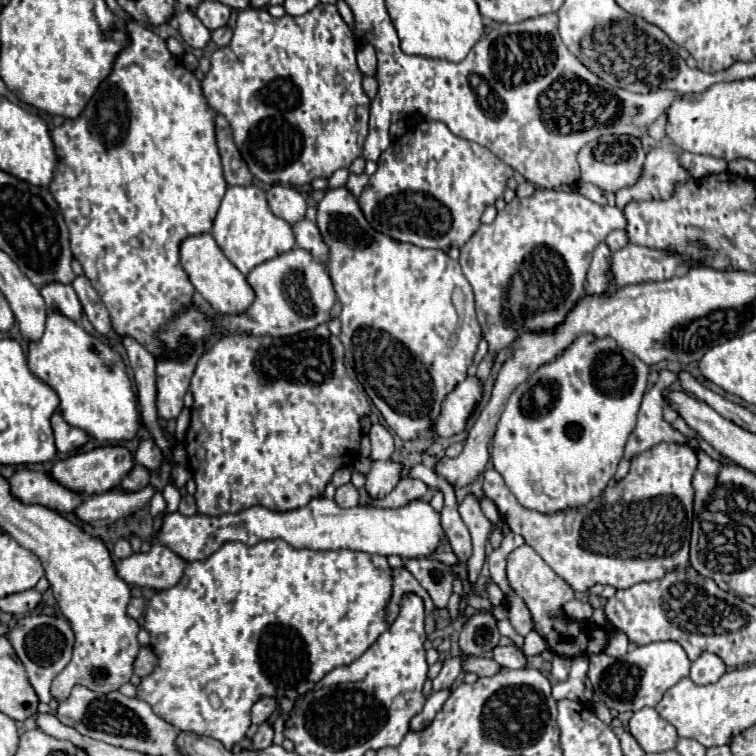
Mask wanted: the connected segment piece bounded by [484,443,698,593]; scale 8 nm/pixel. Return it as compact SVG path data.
M660 443L632 459L630 473L618 481L616 487L606 487L600 499L588 503L588 507L556 515L540 515L522 507L506 487L502 475L494 469L484 471L484 493L496 503L508 527L522 535L526 545L530 545L576 593L586 593L596 583L626 589L642 581L660 579L668 569L688 565L688 535L694 515L692 477L696 467L698 457L690 445Z

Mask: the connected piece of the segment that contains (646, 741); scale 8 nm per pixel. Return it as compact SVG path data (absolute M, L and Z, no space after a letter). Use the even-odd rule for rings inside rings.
M644 707L636 711L630 719L628 731L646 753L660 753L674 749L678 741L678 733L674 725L662 719L658 711L652 707Z

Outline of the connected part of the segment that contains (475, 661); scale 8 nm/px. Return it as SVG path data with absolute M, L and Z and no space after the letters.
M468 657L468 659L462 659L462 669L468 673L476 673L480 677L488 677L488 675L494 675L500 669L500 665L494 659Z

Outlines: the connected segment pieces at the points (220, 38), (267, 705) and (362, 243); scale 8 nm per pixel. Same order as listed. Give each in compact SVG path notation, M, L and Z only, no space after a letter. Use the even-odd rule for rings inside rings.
M222 27L222 29L216 29L212 31L212 41L218 45L218 47L226 47L230 43L230 37L232 37L232 31L228 27Z
M260 699L254 707L252 707L252 723L254 725L262 725L266 721L270 721L278 711L278 703L276 699Z
M346 187L330 189L318 203L318 229L330 247L328 273L336 295L342 303L340 341L348 351L348 361L356 371L356 379L382 413L388 427L402 439L414 441L430 431L440 415L446 395L466 379L472 357L482 339L474 313L472 287L466 281L460 263L440 249L420 249L412 243L392 243L368 227L360 215L358 201Z

